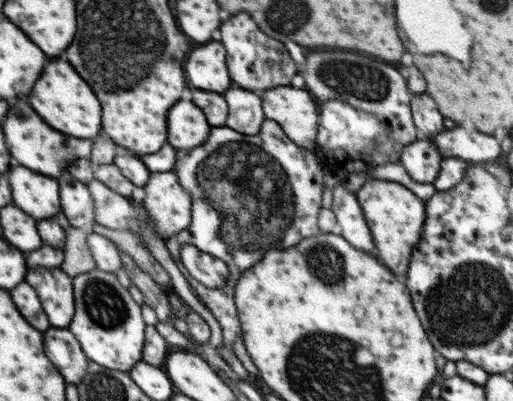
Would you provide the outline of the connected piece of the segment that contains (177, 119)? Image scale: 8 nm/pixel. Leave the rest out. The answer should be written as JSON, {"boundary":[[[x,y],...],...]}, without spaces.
{"boundary":[[[176,102],[168,114],[168,144],[178,150],[195,150],[210,135],[210,123],[192,102]]]}

